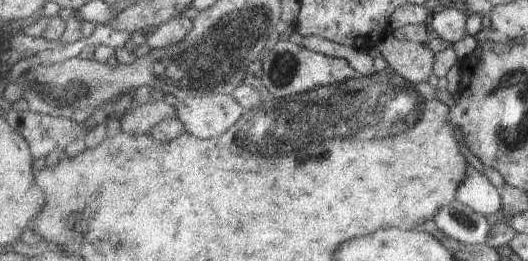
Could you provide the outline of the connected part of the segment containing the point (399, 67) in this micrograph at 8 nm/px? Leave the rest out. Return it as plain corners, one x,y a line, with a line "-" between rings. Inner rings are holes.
391,32
376,45
374,52
380,54
398,76
406,77
410,84
419,85
422,81
428,81
435,87
438,80
433,71
435,55
446,51
450,45
439,36
432,39
428,45
401,41

